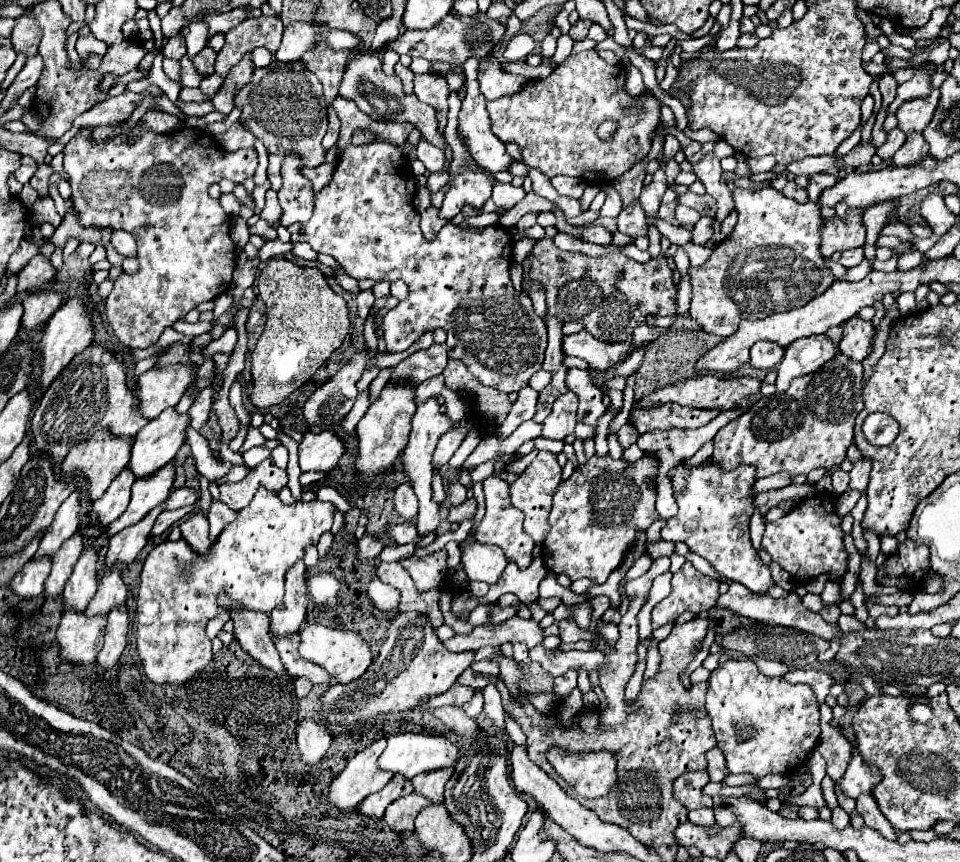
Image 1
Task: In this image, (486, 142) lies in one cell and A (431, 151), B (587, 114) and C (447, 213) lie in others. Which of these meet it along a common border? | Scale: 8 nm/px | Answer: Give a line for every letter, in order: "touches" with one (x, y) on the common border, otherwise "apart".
A: apart
B: touches (490, 124)
C: touches (485, 171)

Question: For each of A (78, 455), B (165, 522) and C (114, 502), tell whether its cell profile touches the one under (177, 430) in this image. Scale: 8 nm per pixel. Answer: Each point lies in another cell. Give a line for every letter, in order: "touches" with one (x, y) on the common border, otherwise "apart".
A: touches (131, 451)
B: apart
C: touches (133, 472)

